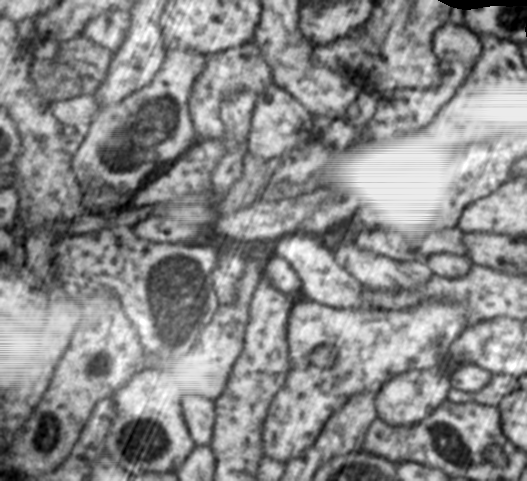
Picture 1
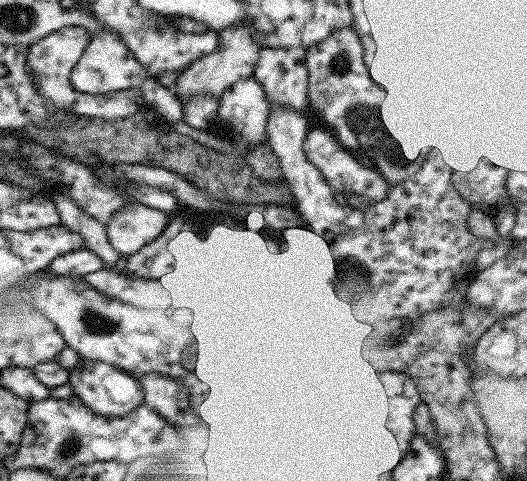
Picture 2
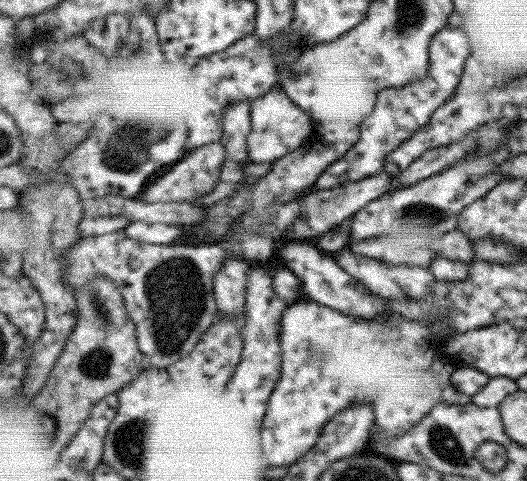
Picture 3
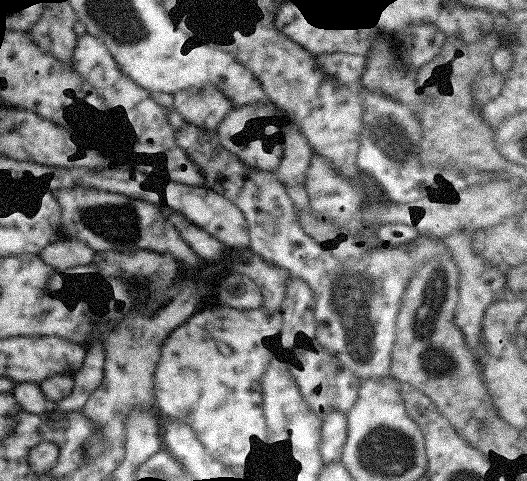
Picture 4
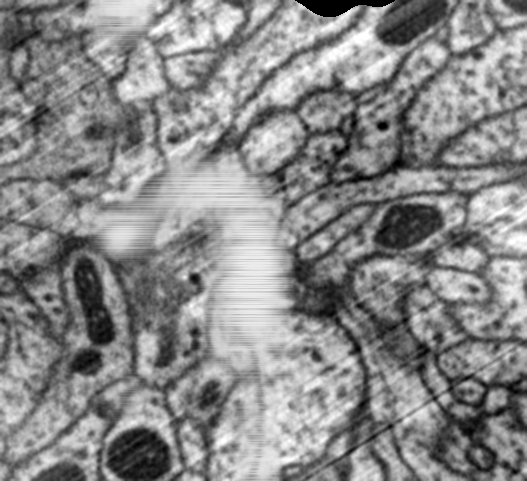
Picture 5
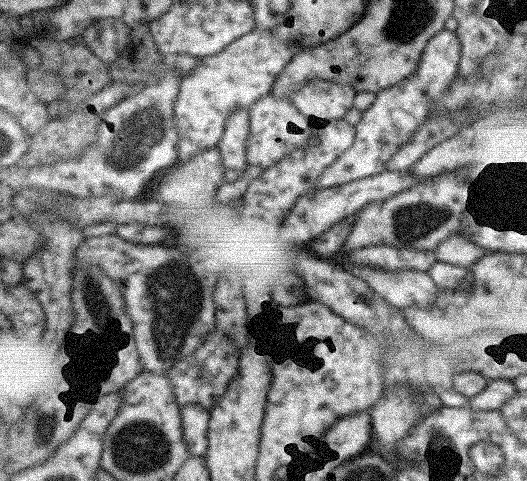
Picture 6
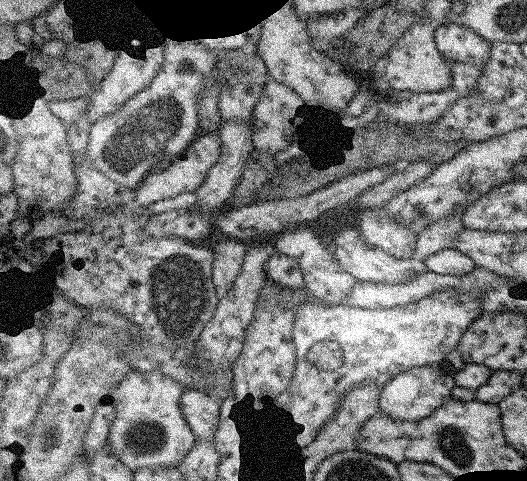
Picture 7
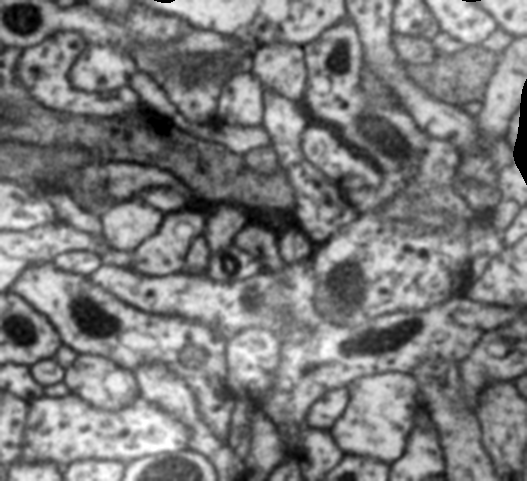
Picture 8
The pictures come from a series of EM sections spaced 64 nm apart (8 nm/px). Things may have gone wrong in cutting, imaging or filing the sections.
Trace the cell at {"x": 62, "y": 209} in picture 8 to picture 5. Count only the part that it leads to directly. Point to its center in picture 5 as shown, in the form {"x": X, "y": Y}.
{"x": 467, "y": 257}

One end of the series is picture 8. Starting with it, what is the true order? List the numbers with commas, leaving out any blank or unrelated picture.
8, 2, 7, 1, 3, 6, 4, 5

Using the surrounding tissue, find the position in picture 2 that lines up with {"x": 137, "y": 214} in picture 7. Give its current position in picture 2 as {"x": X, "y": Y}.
{"x": 389, "y": 214}

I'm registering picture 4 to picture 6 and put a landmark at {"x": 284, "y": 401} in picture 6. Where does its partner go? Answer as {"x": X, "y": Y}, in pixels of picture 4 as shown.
{"x": 242, "y": 401}

